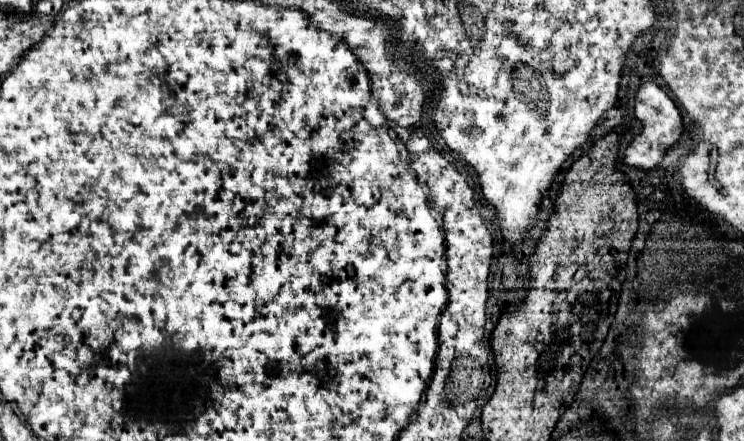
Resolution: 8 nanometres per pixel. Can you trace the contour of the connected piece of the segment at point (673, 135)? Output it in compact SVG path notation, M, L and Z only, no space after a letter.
M644 80L640 86L638 86L638 92L636 92L636 100L634 100L634 116L636 120L642 124L642 130L640 134L632 140L632 144L626 148L626 154L624 154L624 164L628 166L634 166L634 168L654 168L662 156L666 154L666 150L670 146L676 144L676 140L680 138L682 134L682 118L680 118L680 110L676 108L674 100L662 92L662 88L652 82L652 80Z

